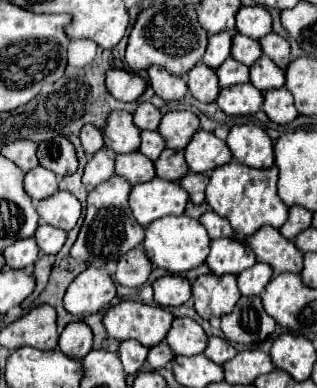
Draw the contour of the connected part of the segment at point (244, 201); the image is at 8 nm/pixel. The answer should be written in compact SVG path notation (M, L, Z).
M230 161L216 171L212 171L210 183L206 187L206 203L220 215L226 217L236 233L252 235L262 225L280 227L288 219L288 207L280 201L276 193L276 181L278 181L278 169L252 169L238 165L236 161Z

